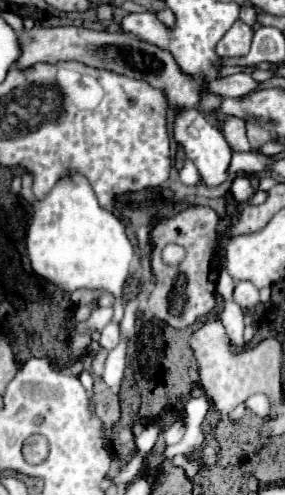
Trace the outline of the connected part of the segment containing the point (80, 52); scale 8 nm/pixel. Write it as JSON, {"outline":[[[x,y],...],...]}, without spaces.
{"outline":[[[32,27],[32,29],[24,29],[18,35],[20,35],[20,45],[22,45],[22,55],[16,63],[18,69],[32,67],[34,63],[40,63],[40,61],[58,63],[60,59],[72,59],[72,61],[86,63],[90,67],[104,67],[108,71],[128,75],[132,79],[144,79],[152,87],[164,89],[172,105],[196,107],[204,91],[224,95],[224,97],[242,97],[242,95],[252,93],[258,87],[258,83],[248,73],[234,73],[234,75],[216,77],[216,79],[208,79],[204,73],[188,75],[180,69],[180,65],[176,63],[170,51],[160,49],[128,33],[90,31],[90,29],[78,29],[78,27],[54,27],[54,29]]]}

